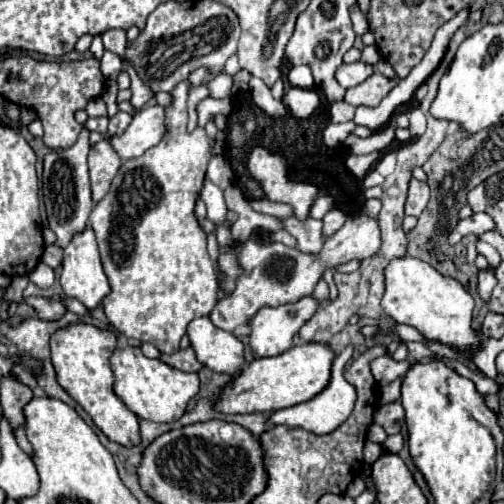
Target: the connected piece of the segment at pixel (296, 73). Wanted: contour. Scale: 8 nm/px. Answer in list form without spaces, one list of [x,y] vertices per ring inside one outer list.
[[[295,66],[291,68],[289,72],[289,82],[291,86],[297,86],[297,88],[307,88],[311,90],[315,84],[313,84],[313,76],[311,76],[311,70],[307,66]]]

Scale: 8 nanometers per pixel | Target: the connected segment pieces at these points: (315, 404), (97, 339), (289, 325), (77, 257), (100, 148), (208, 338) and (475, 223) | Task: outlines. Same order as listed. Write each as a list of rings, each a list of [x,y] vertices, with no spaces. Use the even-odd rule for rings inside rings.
[[[349,345],[349,348],[345,348],[333,362],[333,370],[331,370],[331,380],[329,380],[329,386],[317,394],[313,400],[309,402],[301,402],[297,406],[291,406],[291,408],[283,408],[283,410],[277,410],[273,416],[271,416],[271,424],[285,424],[285,426],[297,426],[297,428],[305,428],[313,434],[329,434],[333,432],[337,426],[341,426],[345,422],[345,418],[353,412],[353,406],[355,406],[355,390],[353,386],[343,378],[343,368],[350,361],[353,356],[354,346]]]
[[[73,324],[65,330],[57,330],[51,338],[51,360],[57,372],[57,380],[63,390],[93,418],[95,426],[111,440],[121,446],[139,446],[139,418],[127,410],[127,406],[113,392],[115,376],[109,366],[109,358],[115,350],[117,338],[107,330],[99,330],[91,324]]]
[[[311,296],[279,308],[261,308],[251,320],[251,350],[257,358],[279,356],[291,348],[293,336],[315,314],[317,302]]]
[[[85,228],[81,234],[75,234],[71,244],[65,248],[65,254],[63,254],[63,272],[61,272],[59,282],[61,282],[63,294],[67,298],[77,298],[89,310],[97,308],[103,302],[103,298],[111,292],[109,282],[107,282],[105,272],[103,272],[103,266],[101,266],[95,234],[93,234],[91,228]]]
[[[107,138],[91,146],[89,174],[91,174],[91,190],[95,204],[109,192],[109,184],[115,178],[119,166],[121,166],[121,158],[117,156],[117,152],[113,150]]]
[[[207,316],[195,318],[187,328],[187,336],[191,340],[191,348],[197,354],[197,360],[209,370],[237,376],[245,366],[241,340],[213,326]]]
[[[477,212],[477,214],[473,214],[471,218],[459,220],[459,224],[455,226],[455,230],[449,234],[449,240],[451,240],[451,242],[459,242],[465,234],[481,236],[481,234],[493,230],[493,228],[495,228],[493,218],[491,218],[487,212]]]

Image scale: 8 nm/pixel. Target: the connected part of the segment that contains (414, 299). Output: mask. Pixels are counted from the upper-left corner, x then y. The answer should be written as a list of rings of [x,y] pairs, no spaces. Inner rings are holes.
[[[413,256],[391,260],[389,266],[383,270],[383,276],[385,276],[385,294],[381,298],[381,308],[385,310],[387,316],[391,316],[399,324],[415,326],[429,340],[439,340],[459,350],[469,352],[479,350],[481,336],[471,328],[475,302],[459,282],[453,282],[453,278],[437,274],[433,266]]]

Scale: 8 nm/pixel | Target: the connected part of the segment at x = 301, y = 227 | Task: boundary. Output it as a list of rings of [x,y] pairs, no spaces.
[[[287,218],[285,230],[293,234],[299,240],[299,250],[307,254],[319,254],[323,248],[323,238],[321,238],[321,220],[297,220],[297,218]]]

